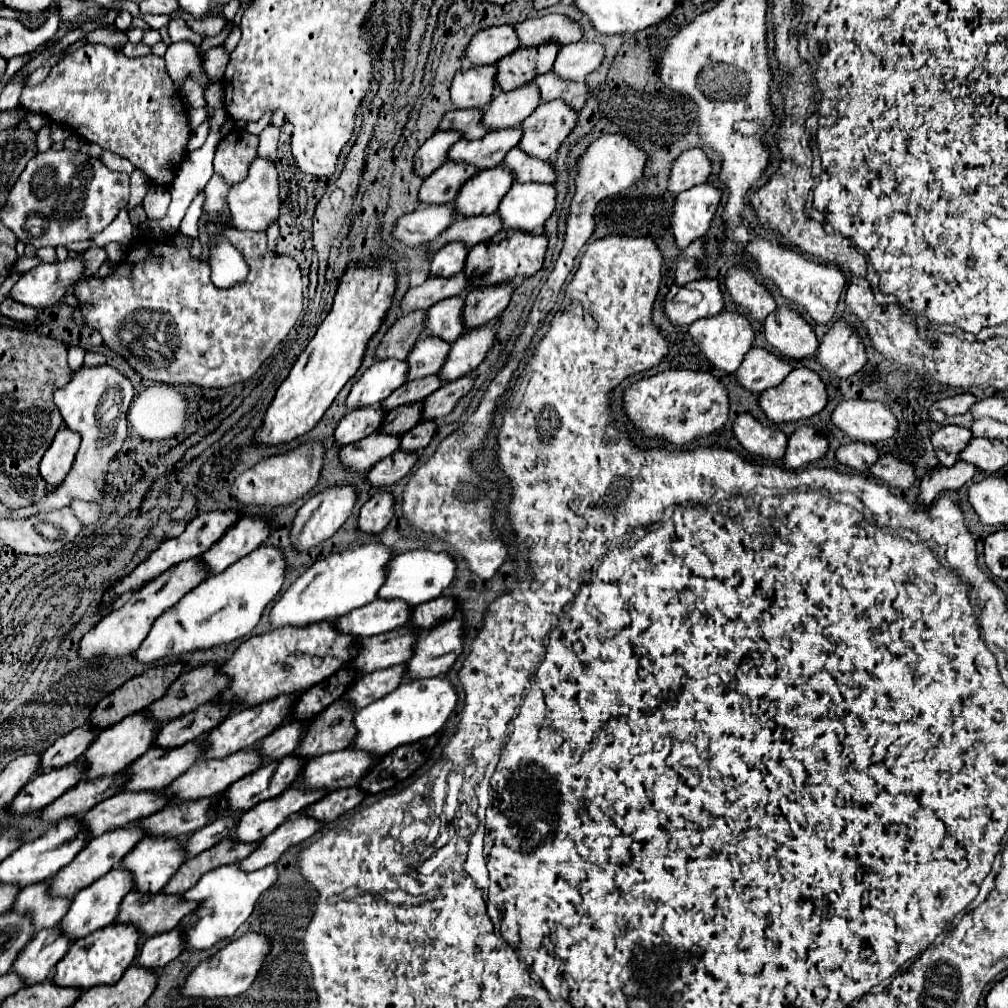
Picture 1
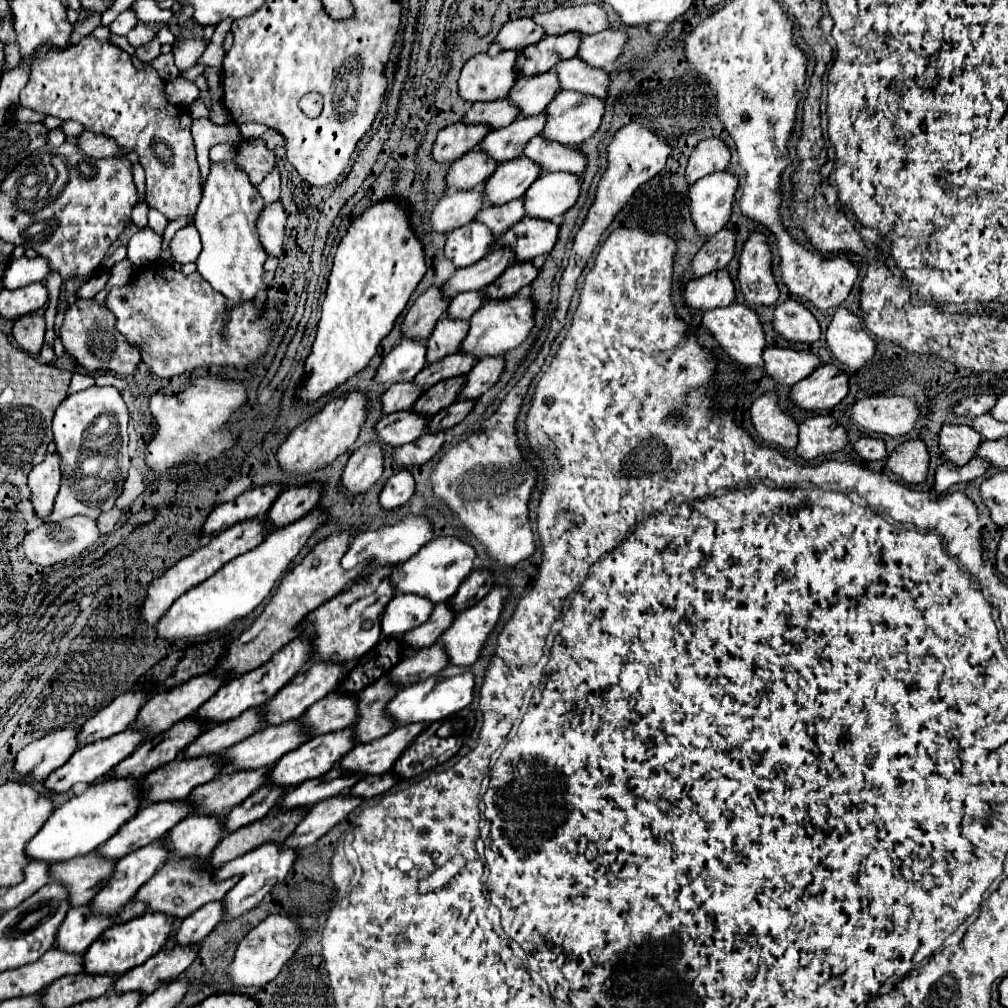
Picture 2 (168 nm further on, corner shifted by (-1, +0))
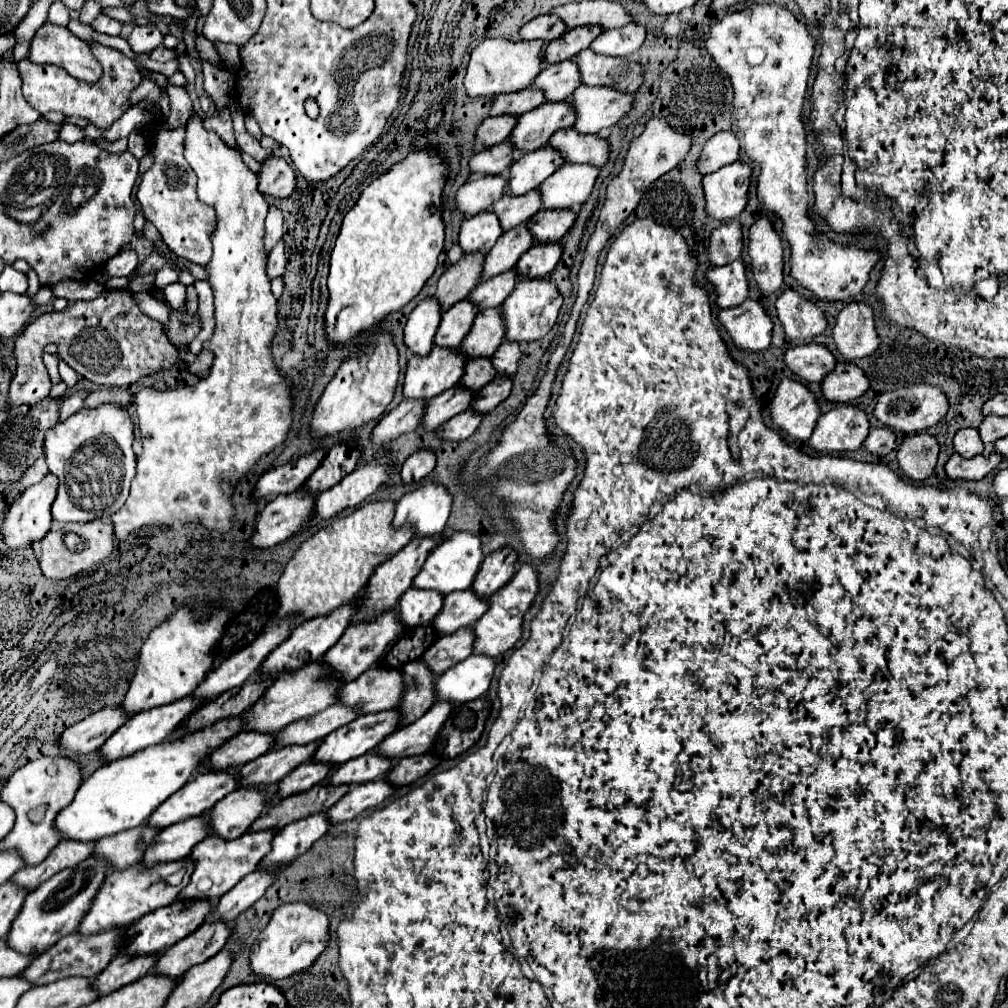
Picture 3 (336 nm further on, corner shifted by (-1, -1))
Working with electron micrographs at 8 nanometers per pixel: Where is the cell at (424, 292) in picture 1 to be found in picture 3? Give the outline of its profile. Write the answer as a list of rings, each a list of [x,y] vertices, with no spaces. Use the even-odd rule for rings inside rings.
[[[519,224],[517,228],[503,232],[501,238],[497,240],[495,248],[485,258],[485,266],[483,266],[479,282],[485,282],[507,270],[513,270],[517,260],[521,258],[523,252],[527,252],[529,246],[533,246],[533,238],[525,224]]]

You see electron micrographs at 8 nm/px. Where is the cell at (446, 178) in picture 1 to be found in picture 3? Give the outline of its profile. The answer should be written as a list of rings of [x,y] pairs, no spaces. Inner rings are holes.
[[[501,142],[477,152],[469,162],[469,170],[471,174],[497,176],[511,166],[513,158],[515,158],[515,148],[509,142]]]

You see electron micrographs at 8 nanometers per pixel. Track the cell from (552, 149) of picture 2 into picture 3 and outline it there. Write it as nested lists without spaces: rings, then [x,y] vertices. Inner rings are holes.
[[[573,128],[557,130],[549,138],[549,146],[559,150],[563,160],[569,164],[591,164],[601,168],[607,162],[609,154],[607,140],[601,140],[597,136],[581,136],[579,132],[573,132]]]

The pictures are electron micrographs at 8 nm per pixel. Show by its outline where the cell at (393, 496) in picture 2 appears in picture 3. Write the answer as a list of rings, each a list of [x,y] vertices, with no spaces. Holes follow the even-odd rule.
[[[427,450],[415,452],[413,456],[409,456],[403,462],[403,466],[399,470],[399,480],[401,480],[401,484],[417,484],[433,468],[435,468],[435,454],[433,452],[427,452]]]

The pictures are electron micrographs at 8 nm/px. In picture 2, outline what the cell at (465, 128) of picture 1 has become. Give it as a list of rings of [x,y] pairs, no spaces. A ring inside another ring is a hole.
[[[499,99],[499,101],[485,101],[485,103],[475,103],[467,115],[465,115],[465,123],[483,123],[483,125],[491,125],[493,129],[501,129],[511,125],[517,119],[517,109],[513,107],[513,103],[509,103],[509,99]]]

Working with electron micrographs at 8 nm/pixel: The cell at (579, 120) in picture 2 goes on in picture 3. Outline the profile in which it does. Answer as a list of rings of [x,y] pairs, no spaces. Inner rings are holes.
[[[579,86],[571,94],[569,104],[575,110],[573,128],[581,134],[595,134],[601,128],[611,128],[629,112],[633,94],[621,94],[613,88]]]

